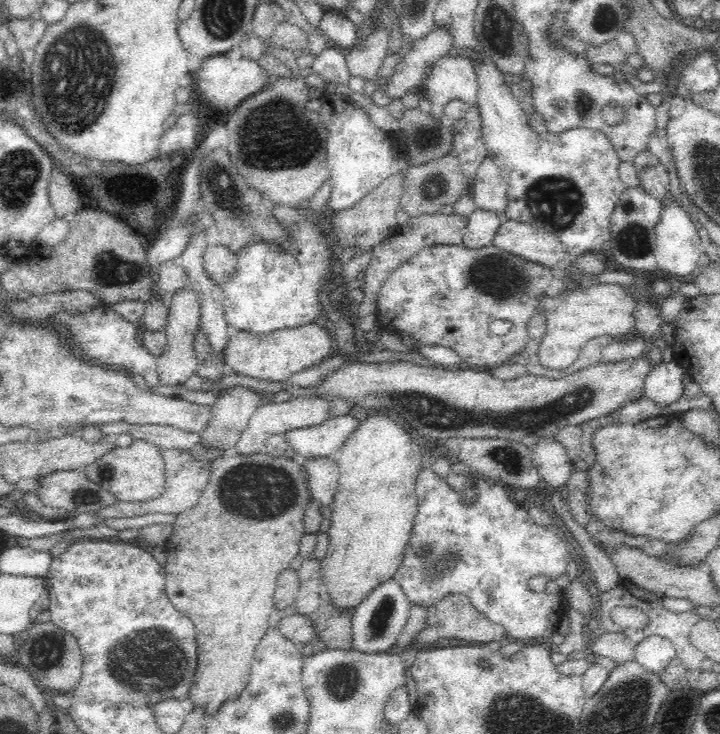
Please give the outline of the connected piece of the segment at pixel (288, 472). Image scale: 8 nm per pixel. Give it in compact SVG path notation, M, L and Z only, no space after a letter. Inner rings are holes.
M264 450L242 455L240 453L227 453L223 457L218 457L211 464L210 482L200 495L200 500L186 512L176 514L173 522L173 531L168 538L170 544L174 544L174 548L170 548L167 553L165 563L165 591L170 598L170 602L176 606L176 610L181 614L188 616L194 620L196 624L196 642L198 645L198 670L189 695L188 703L191 707L203 706L206 709L206 716L210 716L218 707L222 706L228 700L236 700L242 690L248 685L250 679L250 668L254 661L256 647L270 624L268 617L272 614L274 590L276 590L276 580L280 572L290 568L290 562L299 554L300 542L302 536L306 534L304 528L304 510L308 506L308 502L312 500L310 487L308 487L307 475L304 473L304 467L298 459L289 459L286 456L272 457Z

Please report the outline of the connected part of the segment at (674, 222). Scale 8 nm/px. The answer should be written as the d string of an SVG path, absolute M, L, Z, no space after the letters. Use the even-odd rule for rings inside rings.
M668 149L671 154L668 165L668 177L670 184L670 191L673 193L671 202L664 206L661 213L660 220L655 228L657 268L670 274L670 276L686 276L692 273L699 261L701 254L704 253L702 247L702 240L698 235L691 218L688 216L686 210L675 202L678 197L682 195L680 188L680 181L676 174L676 168L673 160L673 150Z

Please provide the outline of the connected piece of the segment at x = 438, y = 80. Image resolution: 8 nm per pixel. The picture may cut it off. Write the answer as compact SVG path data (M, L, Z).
M463 56L438 58L430 66L423 86L431 101L431 114L440 121L447 102L460 99L471 107L478 103L476 65Z

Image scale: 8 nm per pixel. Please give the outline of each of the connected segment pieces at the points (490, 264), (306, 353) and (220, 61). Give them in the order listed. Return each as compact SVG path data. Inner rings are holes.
M462 245L428 246L387 276L377 294L375 316L383 330L398 334L406 332L419 346L452 348L460 362L490 371L513 360L517 350L528 344L527 324L540 312L540 298L556 280L556 273L555 269L519 258L494 245L478 250ZM495 320L510 322L512 328L504 336L495 336L490 332L490 325Z
M314 322L265 334L232 331L222 357L223 362L228 364L236 374L252 376L256 380L266 380L266 382L282 382L296 372L323 362L333 353L335 353L335 342L322 326Z
M218 55L206 58L200 64L200 68L193 73L193 80L202 90L202 94L199 94L201 100L220 113L222 110L234 110L246 98L266 88L272 71L273 69L263 69L258 61L244 56L231 60L226 55Z

